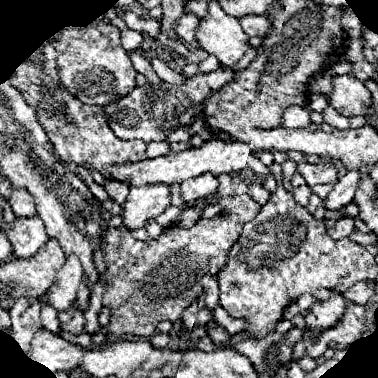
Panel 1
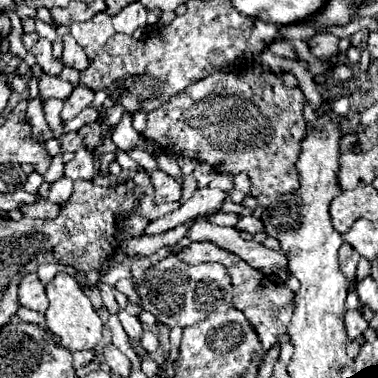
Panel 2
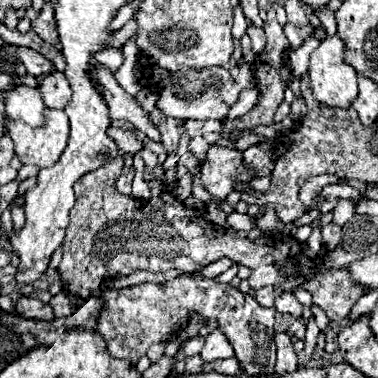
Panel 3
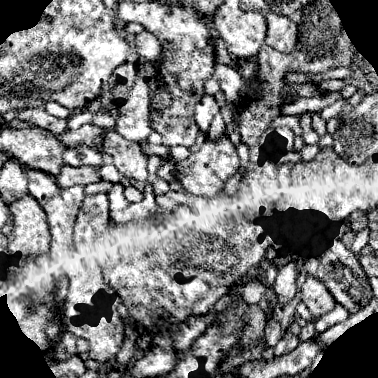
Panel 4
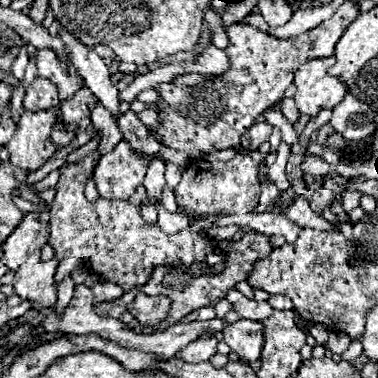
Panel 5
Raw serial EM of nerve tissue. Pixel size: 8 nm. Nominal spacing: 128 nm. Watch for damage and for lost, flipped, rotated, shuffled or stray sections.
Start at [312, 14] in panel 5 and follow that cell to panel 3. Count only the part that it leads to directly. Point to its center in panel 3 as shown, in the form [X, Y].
[328, 19]

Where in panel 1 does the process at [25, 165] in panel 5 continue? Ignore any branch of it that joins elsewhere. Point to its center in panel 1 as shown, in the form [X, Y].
[33, 277]

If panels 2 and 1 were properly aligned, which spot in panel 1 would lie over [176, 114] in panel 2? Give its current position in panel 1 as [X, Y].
[240, 229]

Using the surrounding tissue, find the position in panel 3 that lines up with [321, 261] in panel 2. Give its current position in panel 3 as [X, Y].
[84, 95]

